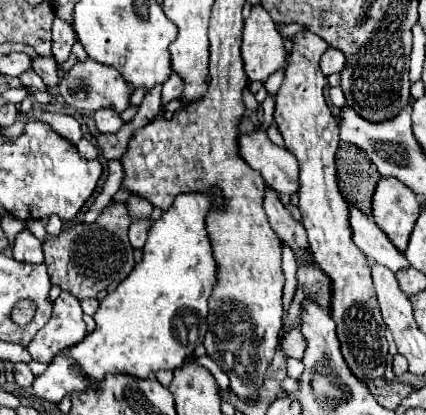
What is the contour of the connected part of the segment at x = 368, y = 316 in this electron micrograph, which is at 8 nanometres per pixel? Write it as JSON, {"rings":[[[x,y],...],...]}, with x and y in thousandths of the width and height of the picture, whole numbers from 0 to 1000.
{"rings":[[[714,75],[690,84],[690,118],[671,157],[671,190],[648,229],[643,296],[657,311],[676,364],[700,383],[704,398],[700,494],[709,508],[709,542],[723,557],[737,629],[784,682],[779,764],[803,831],[803,855],[826,899],[836,899],[836,908],[845,908],[850,918],[864,918],[901,904],[911,855],[911,822],[901,812],[906,783],[883,730],[869,639],[854,610],[845,610],[845,600],[836,600],[836,586],[826,581],[826,557],[817,542],[822,499],[808,484],[789,436],[786,371],[798,330],[789,287],[779,282],[779,267],[765,253],[756,224],[765,186],[761,176],[751,176],[751,137],[765,118],[765,99],[756,89],[742,89],[737,80]]]}

